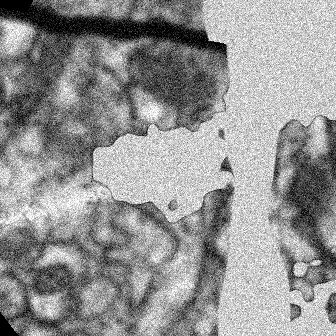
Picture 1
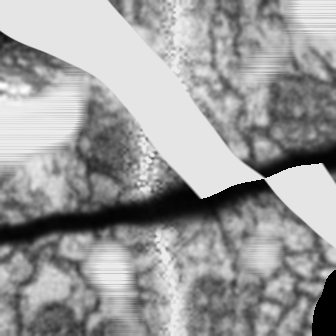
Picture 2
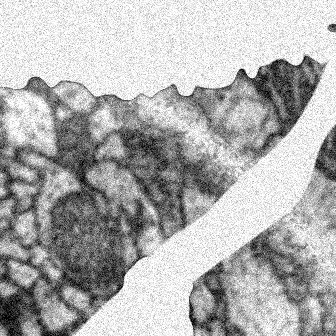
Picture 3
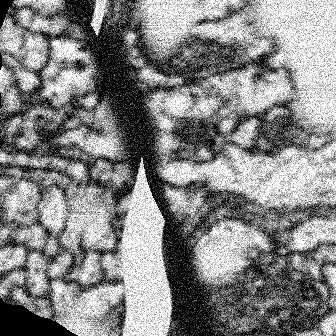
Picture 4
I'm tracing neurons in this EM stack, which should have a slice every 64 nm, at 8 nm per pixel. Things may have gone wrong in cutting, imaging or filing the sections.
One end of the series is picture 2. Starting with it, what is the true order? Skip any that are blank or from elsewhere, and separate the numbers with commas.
2, 1, 3, 4

